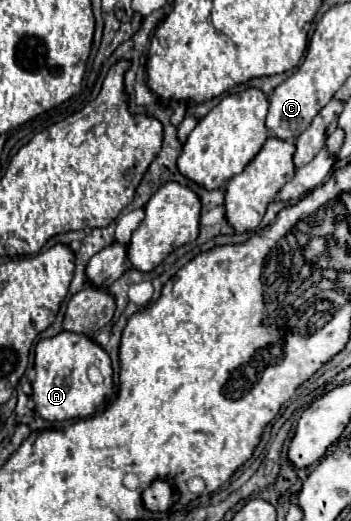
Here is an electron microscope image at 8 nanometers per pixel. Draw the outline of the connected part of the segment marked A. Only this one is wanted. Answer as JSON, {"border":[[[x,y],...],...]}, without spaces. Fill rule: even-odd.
{"border":[[[60,332],[54,338],[44,338],[36,344],[36,362],[34,362],[36,378],[32,382],[32,400],[36,404],[36,412],[48,422],[62,422],[72,418],[88,418],[96,412],[96,408],[112,396],[112,362],[104,348],[100,348],[92,338],[84,334]],[[96,366],[104,382],[92,384],[86,376],[86,370]]]}

